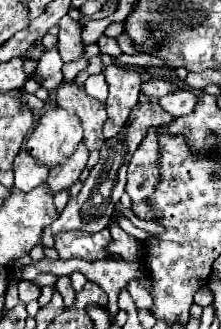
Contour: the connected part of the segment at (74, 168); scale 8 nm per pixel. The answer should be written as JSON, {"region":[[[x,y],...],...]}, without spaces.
{"region":[[[80,143],[78,149],[74,151],[74,155],[70,159],[66,159],[66,163],[62,163],[62,167],[50,169],[48,179],[46,179],[46,185],[50,187],[52,195],[58,193],[58,191],[70,189],[78,181],[82,169],[86,167],[86,161],[88,161],[88,151]]]}

